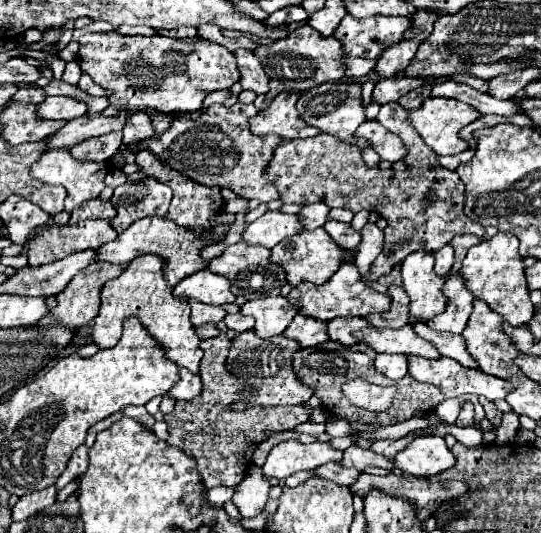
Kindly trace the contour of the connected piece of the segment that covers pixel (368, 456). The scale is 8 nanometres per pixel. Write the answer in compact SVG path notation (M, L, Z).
M351 445L347 451L345 451L345 457L341 461L341 465L345 467L355 467L359 471L363 471L365 467L383 467L387 469L389 473L395 469L393 465L393 459L387 459L387 457L381 457L377 453L373 453L371 449L363 449L359 445Z

